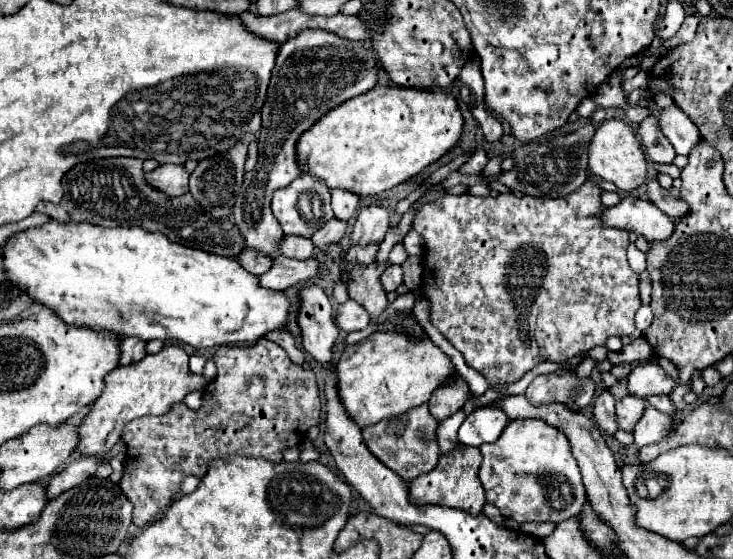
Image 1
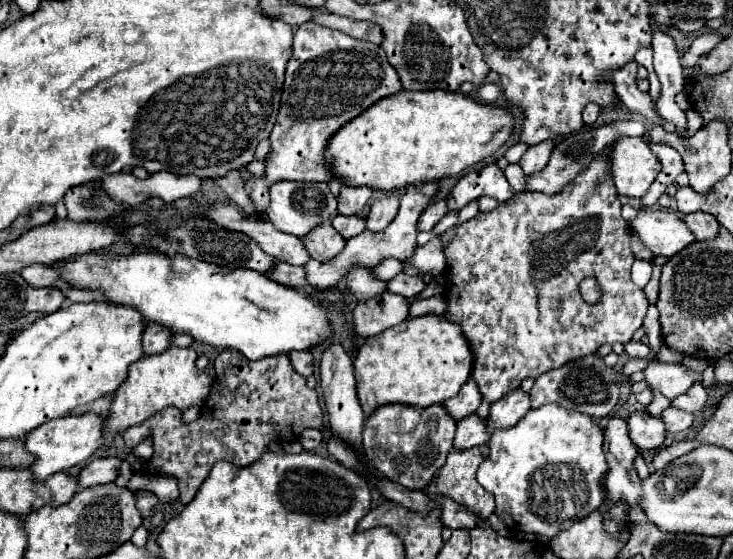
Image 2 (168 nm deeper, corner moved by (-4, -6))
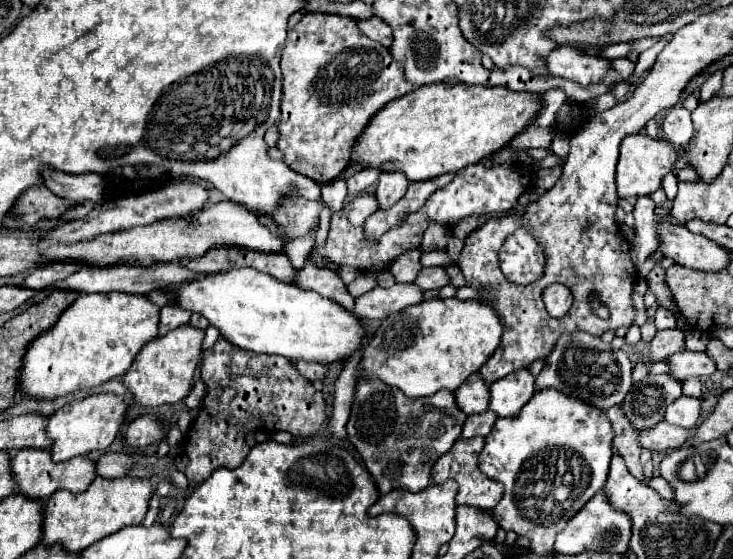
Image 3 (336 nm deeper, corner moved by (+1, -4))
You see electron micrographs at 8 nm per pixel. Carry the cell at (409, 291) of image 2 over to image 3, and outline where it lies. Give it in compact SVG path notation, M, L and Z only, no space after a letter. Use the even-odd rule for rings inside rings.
M422 268L422 272L418 274L416 282L418 288L422 290L440 290L446 284L450 284L450 276L446 272L446 268Z

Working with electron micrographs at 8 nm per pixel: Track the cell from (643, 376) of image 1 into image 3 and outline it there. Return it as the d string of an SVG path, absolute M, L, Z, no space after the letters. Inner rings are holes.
M682 350L678 354L674 354L672 358L668 358L668 364L672 368L672 376L676 376L678 380L684 380L688 376L712 376L716 372L714 360L706 354L706 352L690 352L690 350Z

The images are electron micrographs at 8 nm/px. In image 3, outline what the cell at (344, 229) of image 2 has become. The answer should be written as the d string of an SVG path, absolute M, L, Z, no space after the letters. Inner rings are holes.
M362 194L362 196L356 196L352 198L346 206L344 206L344 212L348 216L348 220L354 224L354 226L362 226L366 222L366 218L370 214L374 214L378 210L378 200L374 198L374 194Z

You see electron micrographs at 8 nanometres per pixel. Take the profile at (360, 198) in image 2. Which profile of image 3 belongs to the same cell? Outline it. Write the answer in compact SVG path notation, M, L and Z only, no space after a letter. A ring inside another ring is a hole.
M374 166L362 168L360 172L356 172L354 176L350 176L350 178L346 180L346 182L348 182L348 192L350 192L352 196L362 194L368 186L372 186L372 184L378 180L380 172L382 172L382 170L378 170L378 168L374 168Z

